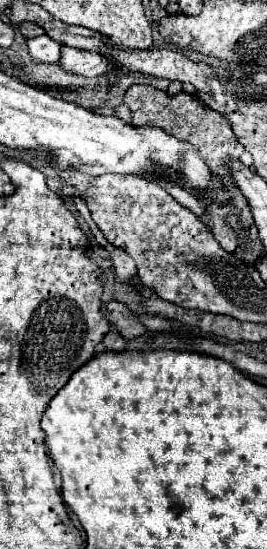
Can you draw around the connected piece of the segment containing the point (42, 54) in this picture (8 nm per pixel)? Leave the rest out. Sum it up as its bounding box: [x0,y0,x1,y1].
[25,34,61,64]

